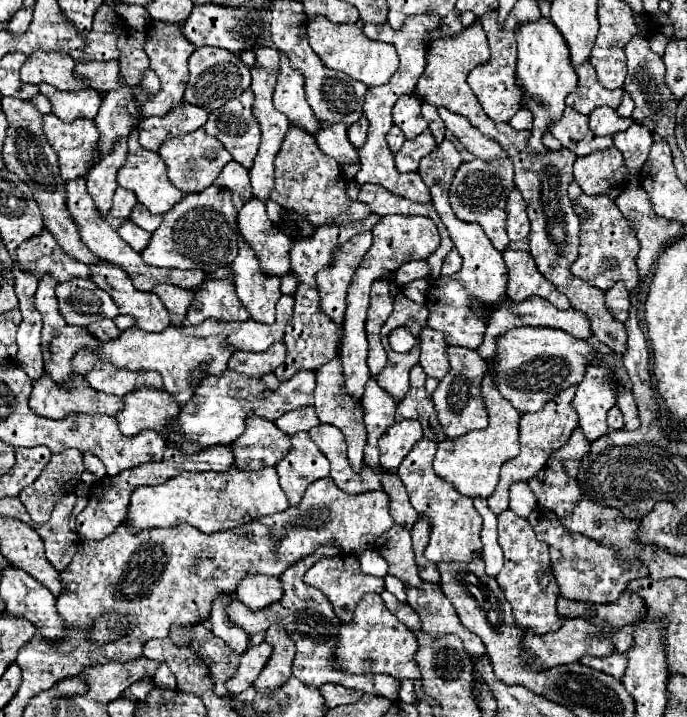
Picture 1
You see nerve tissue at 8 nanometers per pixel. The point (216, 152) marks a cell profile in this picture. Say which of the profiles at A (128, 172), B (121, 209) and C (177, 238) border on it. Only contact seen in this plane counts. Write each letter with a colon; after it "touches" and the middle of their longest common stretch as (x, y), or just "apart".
A: touches (167, 175)
B: apart
C: touches (212, 182)

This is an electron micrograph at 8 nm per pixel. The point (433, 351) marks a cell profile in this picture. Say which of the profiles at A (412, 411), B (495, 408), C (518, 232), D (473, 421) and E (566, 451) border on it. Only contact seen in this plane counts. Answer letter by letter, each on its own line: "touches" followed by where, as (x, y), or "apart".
A: touches (423, 369)
B: apart
C: apart
D: touches (448, 363)
E: apart

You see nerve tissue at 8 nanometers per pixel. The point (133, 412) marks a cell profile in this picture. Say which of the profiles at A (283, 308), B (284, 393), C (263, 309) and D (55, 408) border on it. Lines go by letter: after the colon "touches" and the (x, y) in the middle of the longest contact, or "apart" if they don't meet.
A: touches (171, 398)
B: touches (171, 420)
C: apart
D: touches (120, 408)

